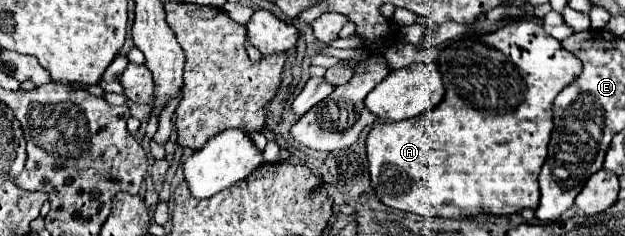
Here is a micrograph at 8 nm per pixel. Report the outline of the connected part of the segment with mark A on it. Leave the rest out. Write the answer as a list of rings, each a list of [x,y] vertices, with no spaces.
[[[513,19],[513,21],[509,21],[507,25],[503,25],[501,29],[493,31],[493,33],[467,35],[467,37],[451,41],[439,55],[439,73],[443,77],[445,97],[435,109],[431,109],[431,111],[427,111],[419,117],[413,117],[409,121],[377,123],[367,135],[367,161],[369,161],[371,185],[373,185],[379,201],[393,207],[393,209],[401,209],[401,211],[421,215],[423,219],[435,219],[435,217],[459,219],[459,217],[475,217],[479,213],[511,215],[511,213],[519,213],[527,207],[537,209],[537,205],[539,205],[537,177],[539,177],[539,171],[545,163],[549,135],[551,135],[551,129],[553,129],[551,107],[553,107],[555,95],[559,95],[559,91],[565,89],[581,73],[581,61],[573,53],[563,49],[563,45],[555,37],[551,37],[537,19]]]

